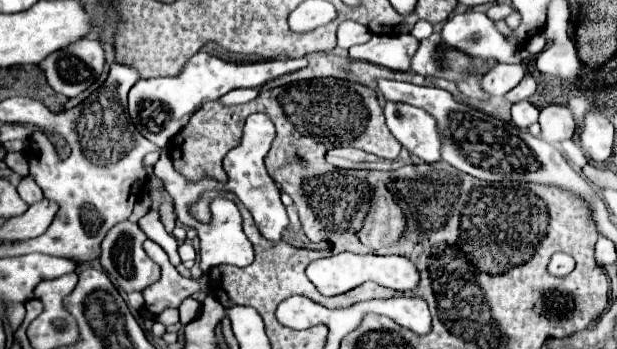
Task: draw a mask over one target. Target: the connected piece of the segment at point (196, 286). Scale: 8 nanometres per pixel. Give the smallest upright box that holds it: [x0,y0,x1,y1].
[143,241,207,315]

